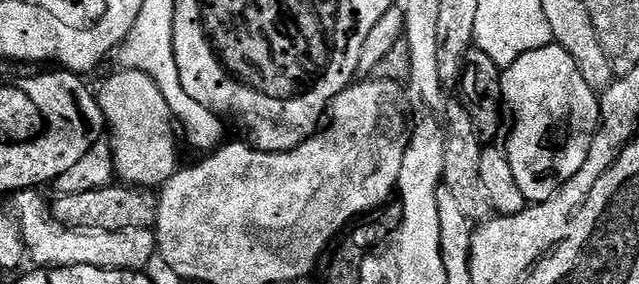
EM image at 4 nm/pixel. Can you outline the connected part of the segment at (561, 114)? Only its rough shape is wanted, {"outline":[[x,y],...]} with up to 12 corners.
{"outline":[[553,42],[503,69],[525,201],[586,162],[597,89]]}

